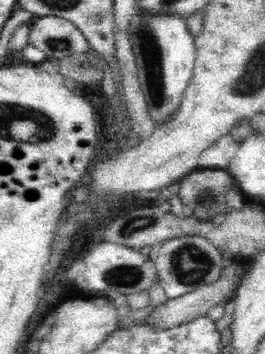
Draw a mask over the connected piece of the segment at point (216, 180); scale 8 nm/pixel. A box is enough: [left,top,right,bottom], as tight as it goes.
[178,169,236,221]

